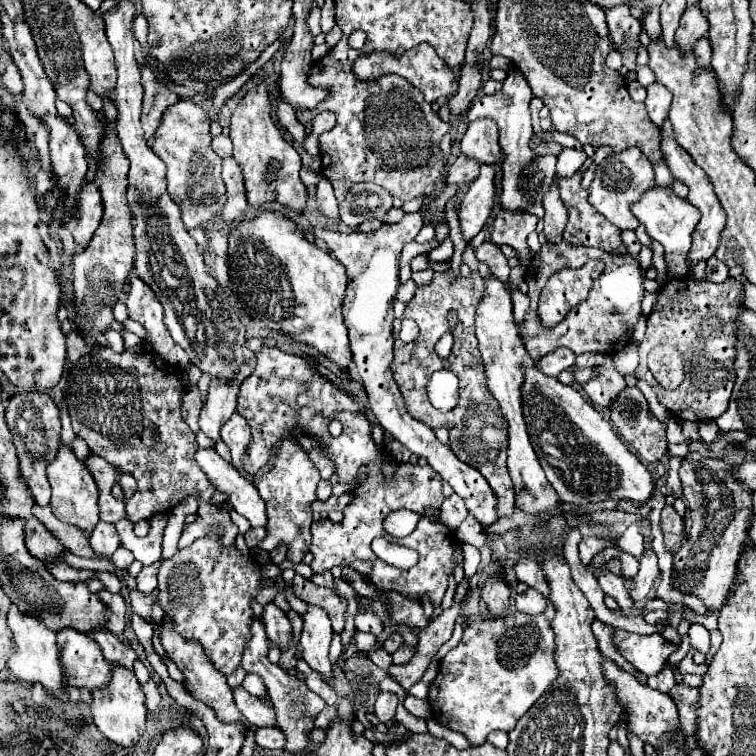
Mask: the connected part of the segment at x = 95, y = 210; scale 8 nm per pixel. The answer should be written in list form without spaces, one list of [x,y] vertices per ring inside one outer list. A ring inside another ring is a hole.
[[[87,184],[79,196],[77,216],[69,224],[69,230],[77,244],[81,244],[85,248],[91,242],[91,238],[101,222],[101,216],[103,216],[103,204],[101,204],[99,188],[97,188],[97,184]]]

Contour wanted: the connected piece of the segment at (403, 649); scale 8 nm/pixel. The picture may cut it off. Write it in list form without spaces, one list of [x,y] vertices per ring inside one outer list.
[[[401,644],[399,650],[393,652],[393,664],[407,664],[411,660],[411,656],[415,654],[415,648],[413,646],[407,646],[407,644]]]

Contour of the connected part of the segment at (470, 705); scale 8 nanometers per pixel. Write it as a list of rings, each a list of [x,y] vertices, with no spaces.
[[[551,602],[547,604],[547,610],[543,614],[523,614],[523,612],[511,612],[499,620],[481,620],[475,624],[467,624],[463,630],[461,642],[445,654],[439,662],[439,674],[429,686],[429,706],[433,718],[467,736],[467,740],[473,746],[479,746],[485,742],[487,734],[493,730],[505,730],[511,732],[517,724],[517,720],[537,702],[539,696],[547,692],[551,682],[557,678],[557,666],[553,662],[553,650],[555,650],[555,634],[551,630],[551,618],[555,616],[555,608]]]

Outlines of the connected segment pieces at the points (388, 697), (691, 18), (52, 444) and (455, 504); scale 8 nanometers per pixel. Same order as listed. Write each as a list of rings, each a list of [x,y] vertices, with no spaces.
[[[381,692],[377,702],[375,702],[375,716],[379,722],[387,724],[395,718],[395,708],[397,708],[397,696],[391,692]]]
[[[693,4],[683,12],[679,30],[675,32],[675,42],[679,44],[681,52],[689,52],[697,42],[697,38],[705,34],[707,34],[707,18],[703,18],[699,4]]]
[[[23,392],[15,394],[7,400],[7,410],[5,410],[7,426],[13,434],[13,444],[17,446],[17,456],[19,456],[19,470],[27,486],[31,488],[31,494],[37,504],[49,504],[51,490],[47,482],[45,468],[47,464],[55,458],[57,448],[59,448],[59,432],[61,432],[61,422],[59,422],[59,408],[53,402],[49,394],[39,394],[39,392]]]
[[[451,494],[449,498],[445,498],[445,502],[441,504],[439,508],[439,520],[441,524],[445,524],[447,528],[459,528],[459,524],[467,518],[467,508],[465,508],[465,502],[457,496],[457,494]]]

